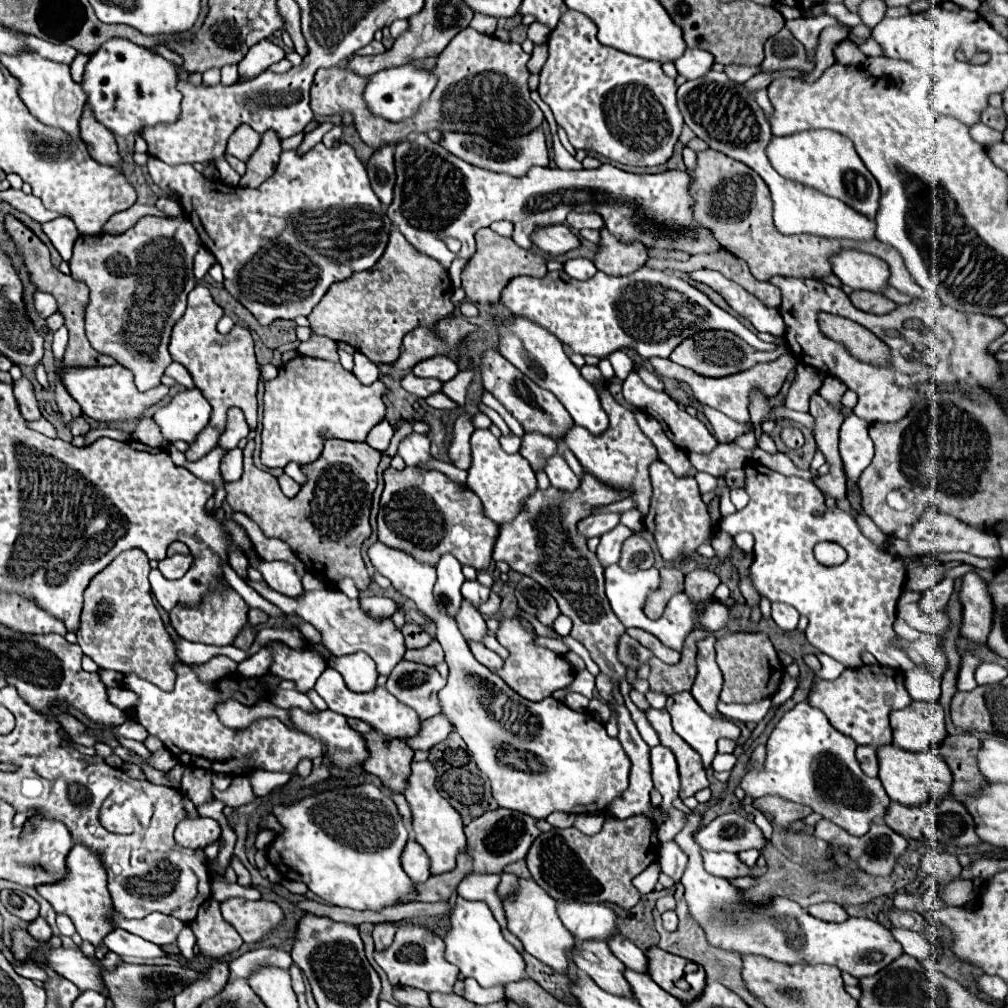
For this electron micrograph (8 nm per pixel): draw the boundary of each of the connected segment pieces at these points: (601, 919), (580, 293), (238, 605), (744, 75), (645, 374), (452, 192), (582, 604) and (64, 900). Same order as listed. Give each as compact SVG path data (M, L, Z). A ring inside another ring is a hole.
M564 904L556 906L562 924L576 942L608 940L616 934L616 914L604 904Z
M648 266L638 268L636 272L628 276L608 276L604 272L596 272L588 280L572 280L564 270L560 272L550 272L542 280L540 278L530 278L530 276L518 276L512 278L510 284L502 290L502 302L506 308L514 314L526 316L532 322L544 326L550 330L564 346L568 346L574 354L582 356L608 356L616 350L630 348L638 352L642 358L668 358L672 350L686 340L688 336L700 332L700 330L728 330L736 332L742 340L746 340L752 348L756 350L774 350L774 344L762 342L754 332L750 332L744 324L740 324L732 314L726 310L718 308L704 292L700 292L696 286L692 286L688 280L680 278L674 272L662 272L662 270L652 270Z
M222 590L222 592L208 592L206 600L200 606L176 606L170 610L170 624L178 632L180 638L190 642L202 642L202 644L214 644L214 646L228 646L234 642L236 634L244 628L248 622L248 604L234 592L234 590Z
M728 64L726 68L724 68L724 72L732 78L732 80L736 80L736 82L740 82L740 84L744 84L746 80L750 80L752 76L756 76L756 74L760 74L762 72L762 68L760 66L742 66L742 64Z
M638 366L638 368L634 368L638 374L640 374L640 378L644 380L644 384L648 384L650 388L654 388L654 390L664 390L664 384L662 384L662 380L654 374L654 372L648 372L644 366Z
M412 134L406 140L400 140L400 144L396 144L394 148L394 166L396 166L396 186L394 186L394 200L388 208L388 218L418 252L438 260L444 268L450 268L454 258L472 258L476 250L474 234L480 228L490 226L494 220L510 220L514 224L512 240L520 248L532 248L530 234L534 228L562 224L566 220L566 214L572 210L600 214L606 222L606 228L622 242L638 240L646 248L674 248L688 254L724 250L716 244L712 234L704 232L704 228L700 228L692 220L692 210L690 210L692 198L688 194L690 178L686 172L680 170L668 170L662 174L632 174L618 170L612 164L602 164L596 170L560 170L560 168L534 166L528 170L528 174L516 178L466 164L464 160L452 156L448 150L440 148L440 144L432 142L428 134ZM444 236L452 236L460 240L462 248L458 254L452 254L446 248L442 240Z
M586 470L576 496L572 496L572 492L560 492L558 488L536 490L532 496L528 496L520 514L512 522L498 526L492 552L496 562L506 562L512 570L534 578L542 588L546 588L558 602L560 612L574 622L570 636L584 644L592 660L600 666L602 674L596 678L596 690L606 702L612 698L612 680L618 682L620 676L626 674L626 668L620 664L616 652L618 640L624 634L624 626L620 620L616 620L608 598L604 596L604 568L600 560L596 560L596 554L588 550L586 538L580 536L576 524L592 514L592 508L608 506L620 498L626 498L628 494L630 492L626 490L618 490L600 482Z
M76 844L68 856L68 876L64 880L60 880L58 884L40 886L36 890L44 900L48 900L52 904L52 908L58 914L70 916L70 920L74 922L76 932L82 936L82 940L88 940L94 946L98 946L103 942L104 936L108 936L112 932L112 924L106 918L112 912L112 900L110 900L110 892L106 888L106 868L102 864L102 858L96 852L92 852L90 848Z

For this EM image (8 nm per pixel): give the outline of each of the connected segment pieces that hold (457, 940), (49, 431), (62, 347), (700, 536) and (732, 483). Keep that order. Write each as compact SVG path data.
M458 896L456 906L452 908L448 916L448 932L444 936L446 944L446 960L454 966L458 966L460 974L464 978L474 978L480 982L480 986L488 988L494 984L508 984L516 982L524 976L524 960L518 954L518 950L506 942L506 938L500 932L500 924L494 920L490 908L484 902L468 902L462 896Z
M40 418L40 420L34 420L34 422L28 422L28 428L44 434L44 436L50 436L50 438L56 438L56 430L54 426L46 420L46 418Z
M62 326L60 330L54 332L52 350L54 350L54 358L56 358L56 360L62 360L64 352L66 352L66 346L68 346L68 330L66 330L66 326Z
M656 460L650 466L650 478L654 486L654 496L650 502L650 512L644 518L644 522L654 522L650 528L654 534L654 540L658 544L658 550L664 560L674 562L680 556L694 554L700 544L712 542L718 530L712 530L712 520L710 514L706 512L706 504L700 498L698 484L692 476L686 478L676 478L674 472L660 460Z
M743 469L730 470L724 476L726 484L730 489L745 487L745 474Z

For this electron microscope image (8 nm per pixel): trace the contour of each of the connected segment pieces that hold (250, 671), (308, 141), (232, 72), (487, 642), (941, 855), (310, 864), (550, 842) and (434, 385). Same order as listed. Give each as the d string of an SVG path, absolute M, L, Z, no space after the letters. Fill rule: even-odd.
M262 648L262 650L260 650L258 654L254 654L252 658L240 662L240 664L238 664L238 672L240 672L242 676L246 676L246 678L260 678L260 676L264 676L264 674L268 672L270 664L272 664L272 654L270 654L268 648Z
M324 122L319 125L315 130L306 134L303 142L298 147L298 154L303 155L314 145L322 141L322 138L326 132L330 131L334 125L330 122Z
M226 65L221 68L221 81L224 86L234 84L238 80L238 68L237 65Z
M486 635L483 644L492 652L498 654L503 660L509 656L509 652L498 642L494 635Z
M928 852L924 858L922 858L922 866L920 866L926 874L934 872L936 874L936 880L940 884L946 884L950 880L956 880L960 876L960 864L956 860L956 856L948 854L948 852Z
M372 784L334 788L288 806L274 804L272 812L282 824L284 832L278 834L268 846L268 860L284 878L304 882L324 902L352 910L382 910L400 904L400 898L414 890L412 880L408 880L406 872L400 868L400 854L406 846L408 832L396 804L380 788Z
M632 816L626 820L608 818L594 836L584 836L578 828L542 832L528 856L528 870L538 886L554 900L564 902L612 902L628 910L640 900L640 892L632 886L632 878L658 860L656 826L648 816ZM592 880L598 886L592 886Z
M406 374L404 378L402 378L402 386L408 390L408 392L412 392L412 394L416 394L418 398L428 398L428 396L432 396L432 394L436 394L436 392L442 392L442 382L440 380L434 380L434 378L416 378L414 374Z

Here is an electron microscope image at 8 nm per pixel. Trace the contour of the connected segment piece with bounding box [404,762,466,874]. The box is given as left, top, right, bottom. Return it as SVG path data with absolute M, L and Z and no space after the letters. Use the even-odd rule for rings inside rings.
M412 762L412 772L408 776L404 796L412 810L412 830L416 834L416 842L424 848L424 852L430 858L430 872L444 874L448 870L454 870L458 852L466 848L466 836L460 814L452 808L452 804L444 796L440 796L434 782L436 770L430 762Z

